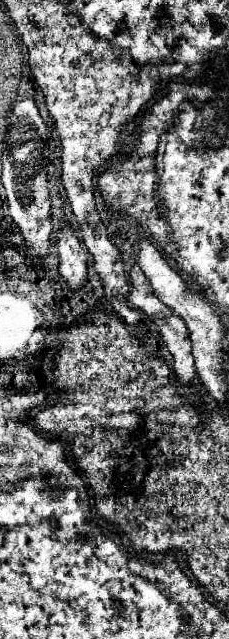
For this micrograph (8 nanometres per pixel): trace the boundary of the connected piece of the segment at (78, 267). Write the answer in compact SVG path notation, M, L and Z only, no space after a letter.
M67 224L57 234L59 274L65 278L73 292L79 292L87 282L87 252L79 244L75 230Z

